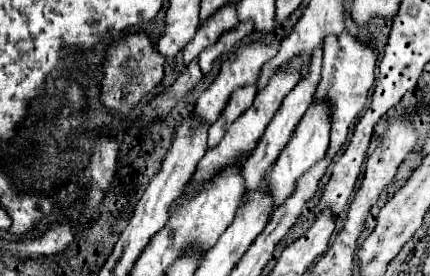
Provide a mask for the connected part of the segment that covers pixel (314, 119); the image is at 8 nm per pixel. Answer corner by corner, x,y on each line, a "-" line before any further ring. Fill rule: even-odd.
312,104
308,108
308,112
304,114
304,118
300,120
296,134
292,136
292,142
288,142
288,146
282,150
280,158
272,166
272,170
268,174
268,196
272,198
274,208
284,204
288,200
288,194
292,194
292,190
296,190
296,180
300,178
300,174
306,174
320,158
324,158
324,154
328,150
328,136
330,136
328,114
330,114
330,108
326,104

